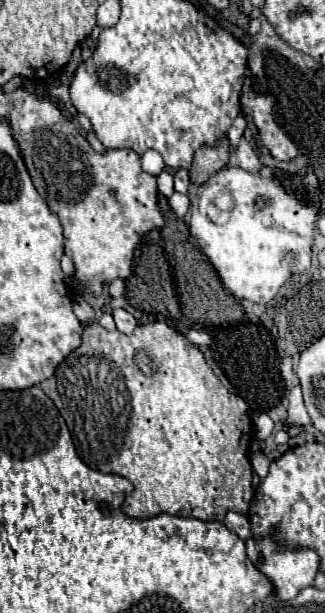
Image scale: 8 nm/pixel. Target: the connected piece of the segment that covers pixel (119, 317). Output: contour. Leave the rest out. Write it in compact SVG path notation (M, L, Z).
M115 309L115 311L113 311L113 319L115 319L115 323L117 323L117 329L119 329L121 333L125 333L125 335L131 335L133 329L137 327L137 319L135 319L131 313L127 313L125 309Z

